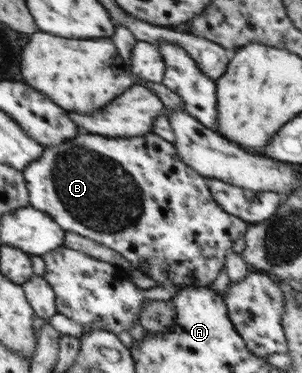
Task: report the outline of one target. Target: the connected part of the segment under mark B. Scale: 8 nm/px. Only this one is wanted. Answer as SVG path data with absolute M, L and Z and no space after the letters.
M149 133L144 137L121 138L107 138L103 135L77 135L77 137L73 137L61 143L61 145L46 149L39 160L33 161L25 168L24 177L28 183L31 206L48 213L66 232L78 233L83 237L88 237L105 245L105 247L119 251L125 258L129 258L135 269L155 279L157 281L156 285L159 286L171 285L177 286L177 289L191 286L209 288L211 283L219 277L221 269L226 267L227 254L233 247L233 241L244 236L248 231L248 226L251 226L251 223L241 219L241 217L227 213L217 203L216 198L213 197L213 193L209 189L206 177L185 164L180 153L177 152L177 146L174 142L166 141L163 137L153 133Z

